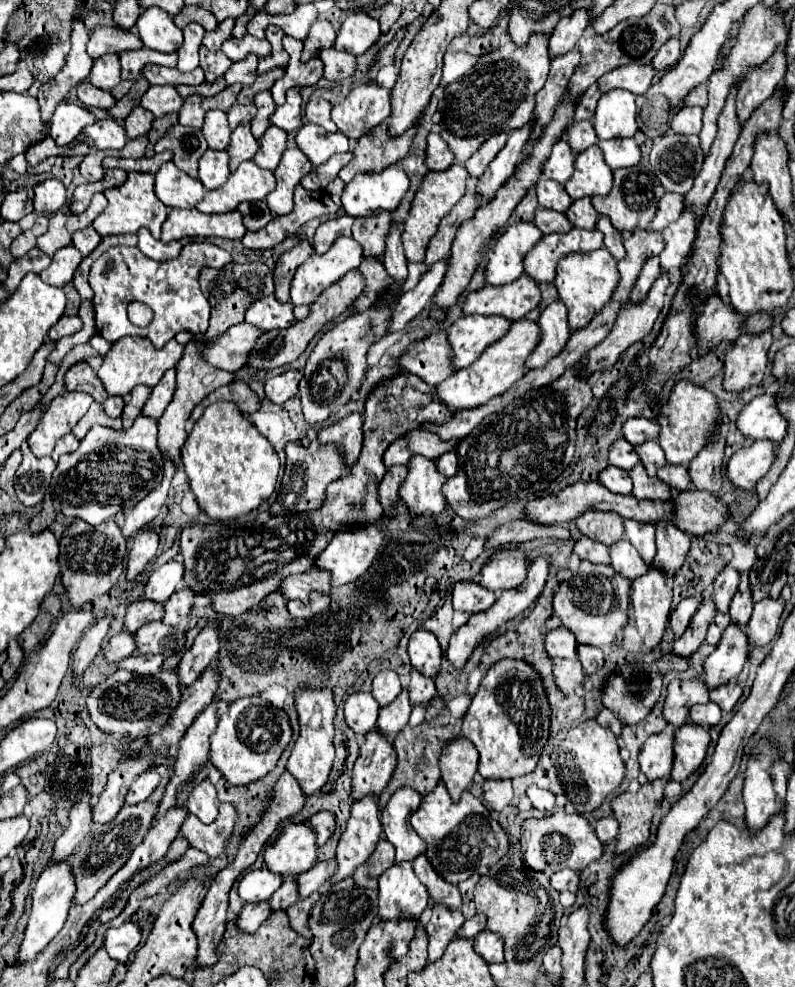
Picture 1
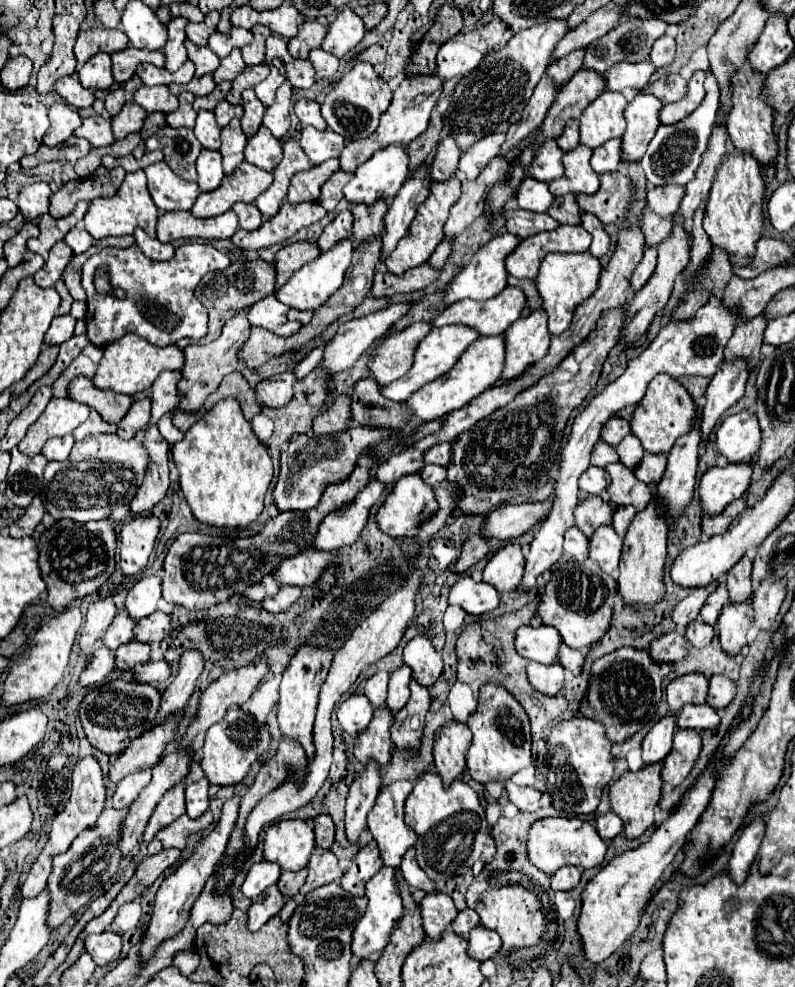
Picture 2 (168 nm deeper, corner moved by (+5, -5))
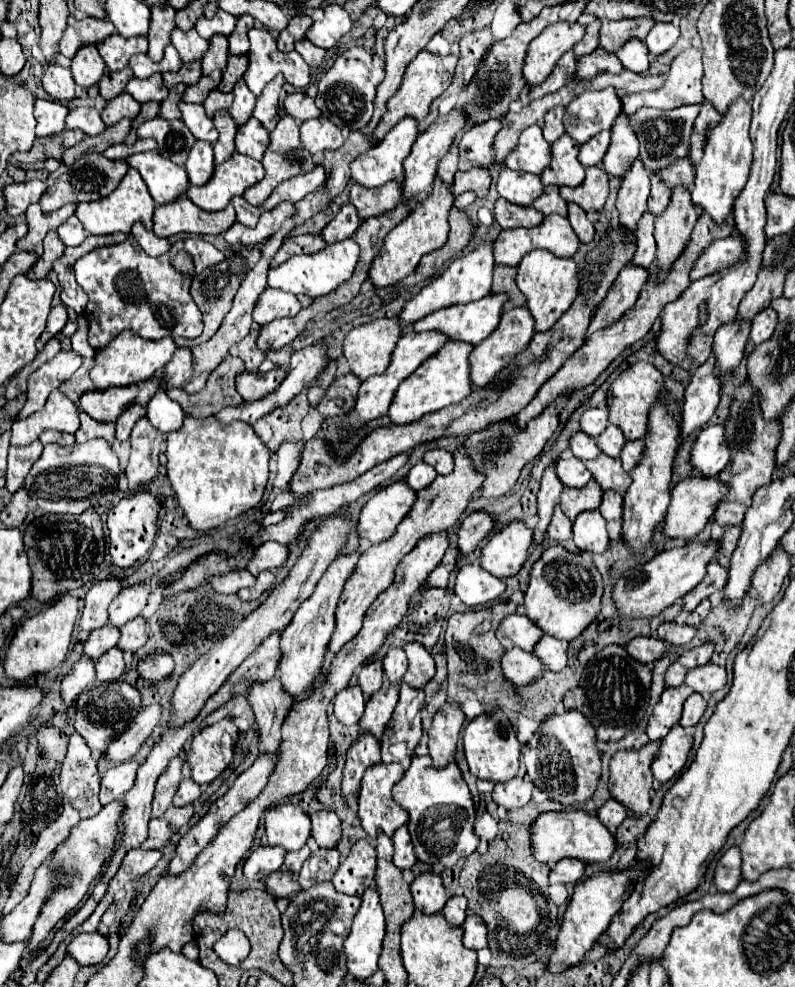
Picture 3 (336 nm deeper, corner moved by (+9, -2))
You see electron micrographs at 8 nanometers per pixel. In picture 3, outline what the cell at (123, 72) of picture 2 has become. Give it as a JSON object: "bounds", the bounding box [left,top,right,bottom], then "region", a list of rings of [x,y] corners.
{"bounds":[97,34,147,72],"region":[[[113,34],[111,38],[97,44],[107,68],[111,72],[119,72],[127,66],[129,58],[133,54],[147,54],[147,38],[135,36],[135,38],[123,38],[119,34]]]}

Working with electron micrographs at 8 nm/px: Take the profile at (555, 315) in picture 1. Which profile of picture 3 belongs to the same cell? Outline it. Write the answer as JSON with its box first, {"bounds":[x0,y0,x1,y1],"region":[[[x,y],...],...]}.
{"bounds":[469,306,535,388],"region":[[[527,306],[503,312],[497,330],[491,336],[487,336],[481,344],[477,344],[469,356],[473,386],[485,388],[491,380],[495,380],[495,376],[499,376],[499,372],[503,372],[503,368],[507,368],[507,364],[511,360],[515,360],[515,356],[519,356],[519,352],[523,352],[523,348],[527,348],[533,334],[535,334],[535,320]]]}

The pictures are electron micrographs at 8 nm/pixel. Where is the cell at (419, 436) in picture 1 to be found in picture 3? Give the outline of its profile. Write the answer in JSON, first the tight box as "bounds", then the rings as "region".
{"bounds":[423,448,453,474],"region":[[[431,448],[425,452],[423,460],[431,464],[439,474],[451,474],[453,472],[453,454],[443,448]]]}

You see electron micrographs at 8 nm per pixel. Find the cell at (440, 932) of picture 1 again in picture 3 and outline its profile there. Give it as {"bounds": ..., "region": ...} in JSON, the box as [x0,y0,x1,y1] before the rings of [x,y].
{"bounds":[411,872,447,914],"region":[[[425,872],[417,876],[411,884],[411,894],[415,900],[415,908],[423,914],[439,914],[447,902],[447,894],[445,894],[441,876],[433,872]]]}

